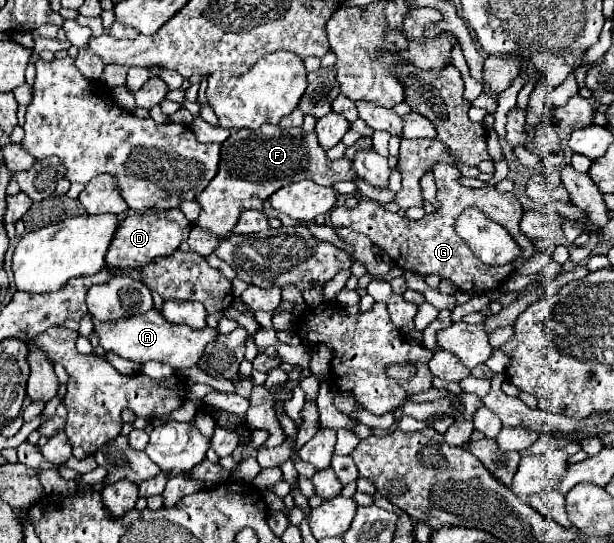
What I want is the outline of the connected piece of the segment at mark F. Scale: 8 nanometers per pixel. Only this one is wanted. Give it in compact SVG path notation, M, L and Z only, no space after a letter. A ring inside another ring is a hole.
M278 125L232 131L232 135L222 143L216 177L202 193L196 195L196 203L202 207L202 211L194 225L222 239L234 229L242 209L262 209L262 203L288 183L312 179L322 185L332 185L336 181L350 181L354 177L356 173L350 161L344 157L330 161L326 157L326 151L320 147L316 133L306 135L300 127L278 129Z

